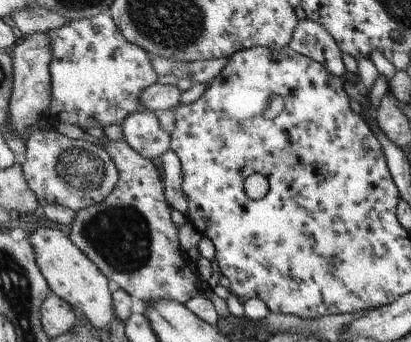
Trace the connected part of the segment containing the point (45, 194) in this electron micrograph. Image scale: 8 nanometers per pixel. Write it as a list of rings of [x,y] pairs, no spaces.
[[[54,125],[43,130],[34,130],[25,139],[25,153],[26,161],[21,166],[23,176],[42,205],[60,204],[77,212],[79,209],[104,201],[116,187],[119,179],[117,166],[104,148],[88,140],[68,138],[60,134]]]

